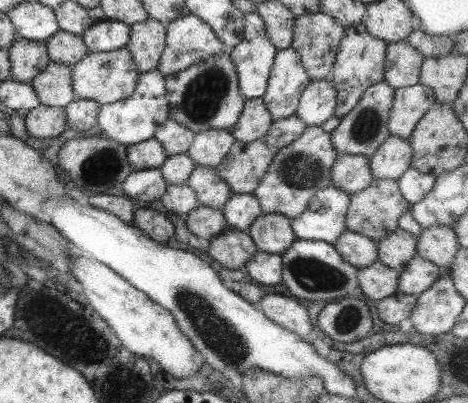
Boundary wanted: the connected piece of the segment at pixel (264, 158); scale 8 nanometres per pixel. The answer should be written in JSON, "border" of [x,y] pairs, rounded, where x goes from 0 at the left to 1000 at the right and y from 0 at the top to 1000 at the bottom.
{"border":[[[502,350],[472,404],[457,417],[496,481],[536,481],[579,404],[590,370],[562,350]]]}

